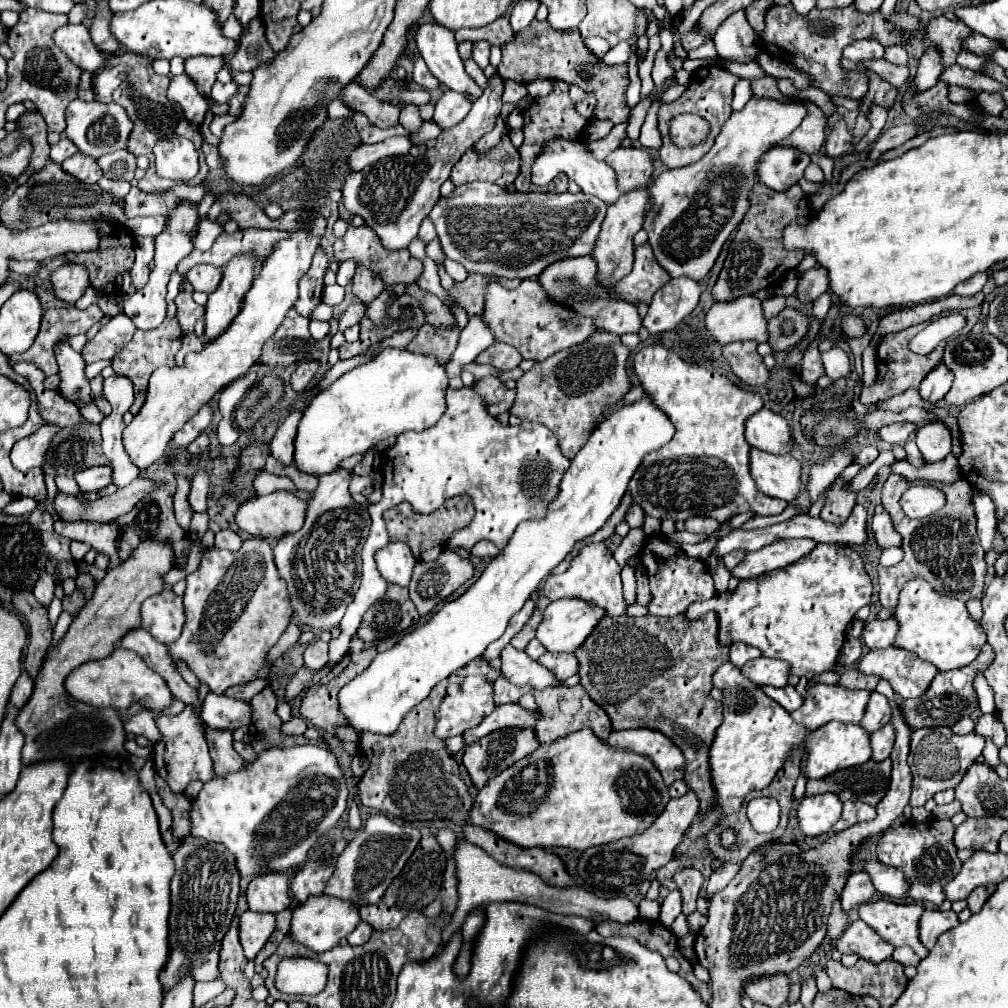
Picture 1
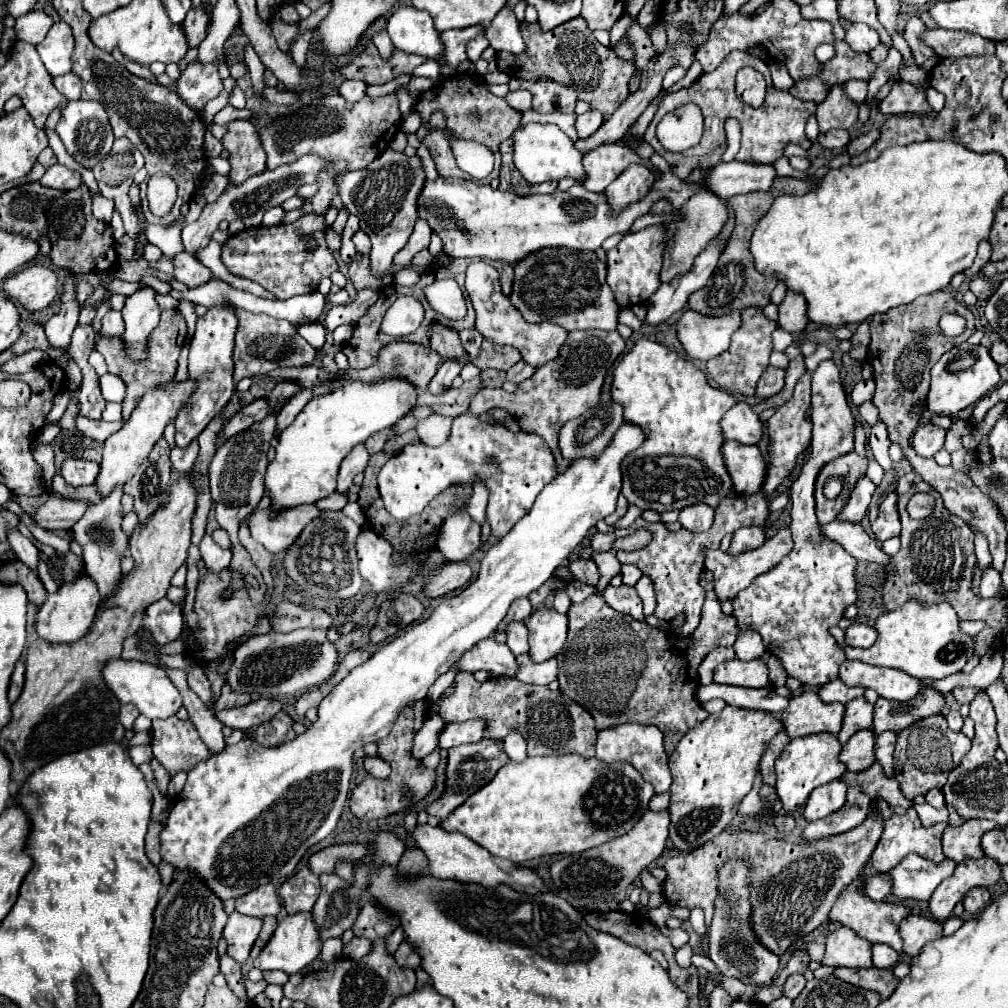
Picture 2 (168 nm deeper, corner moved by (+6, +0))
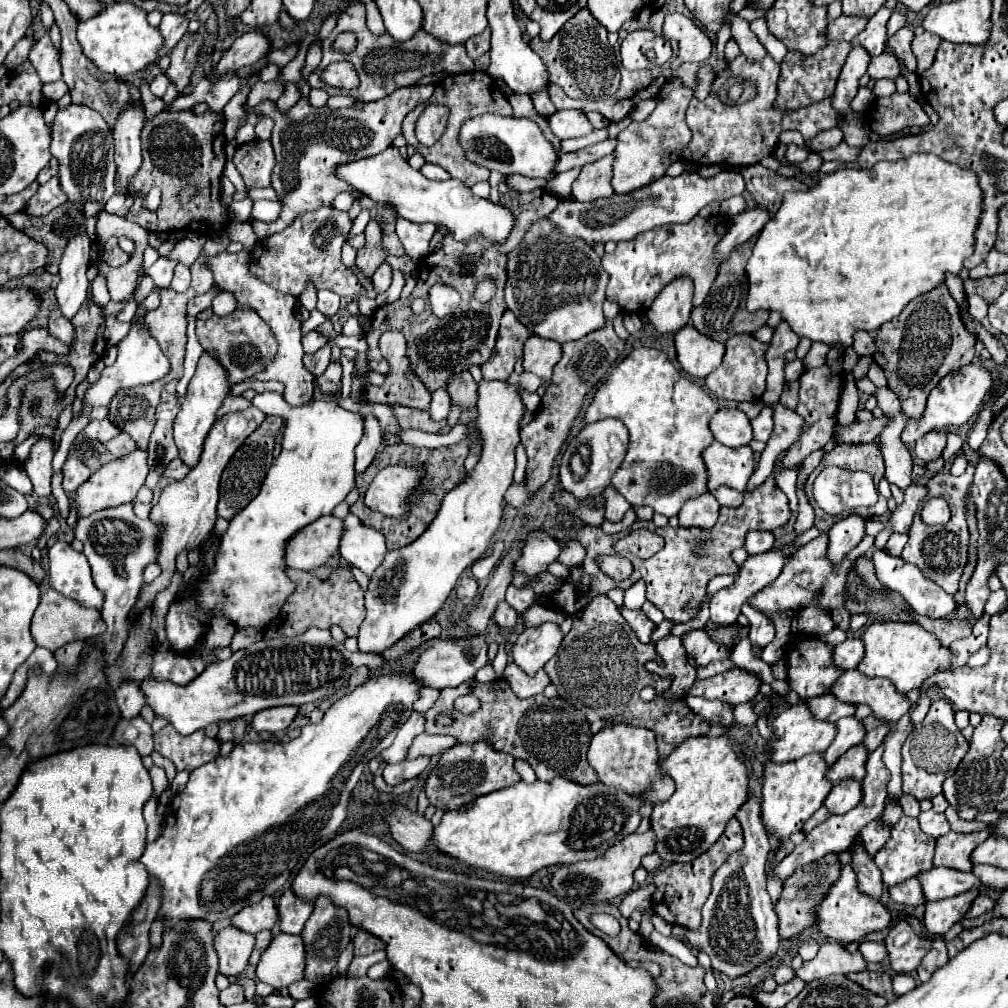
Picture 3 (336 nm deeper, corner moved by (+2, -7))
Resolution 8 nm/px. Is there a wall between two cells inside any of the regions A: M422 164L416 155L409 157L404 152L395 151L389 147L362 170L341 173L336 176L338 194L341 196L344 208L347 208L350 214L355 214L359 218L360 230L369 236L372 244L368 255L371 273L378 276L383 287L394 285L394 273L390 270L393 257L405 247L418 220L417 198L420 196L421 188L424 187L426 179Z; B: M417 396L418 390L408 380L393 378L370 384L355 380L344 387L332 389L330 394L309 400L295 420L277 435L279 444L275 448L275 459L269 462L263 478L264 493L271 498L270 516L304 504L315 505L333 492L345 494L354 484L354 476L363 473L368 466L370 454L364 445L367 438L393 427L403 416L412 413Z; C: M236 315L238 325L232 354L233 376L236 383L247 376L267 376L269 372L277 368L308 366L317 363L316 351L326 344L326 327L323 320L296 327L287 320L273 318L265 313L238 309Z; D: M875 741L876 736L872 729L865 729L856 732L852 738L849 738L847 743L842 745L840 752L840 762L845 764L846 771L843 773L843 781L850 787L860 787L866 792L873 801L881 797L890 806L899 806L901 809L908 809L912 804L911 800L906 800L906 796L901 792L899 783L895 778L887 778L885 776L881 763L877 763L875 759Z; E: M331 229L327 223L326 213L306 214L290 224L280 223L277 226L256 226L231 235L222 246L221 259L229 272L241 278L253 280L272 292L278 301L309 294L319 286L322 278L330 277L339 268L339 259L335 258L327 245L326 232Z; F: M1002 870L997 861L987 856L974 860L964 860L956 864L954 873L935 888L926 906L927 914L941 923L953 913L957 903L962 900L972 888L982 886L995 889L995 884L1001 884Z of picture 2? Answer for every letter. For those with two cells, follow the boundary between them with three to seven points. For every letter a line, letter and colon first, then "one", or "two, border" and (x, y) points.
A: one
B: two, border (363, 443), (358, 443), (340, 462), (336, 480), (336, 491)
C: two, border (296, 327), (296, 331), (316, 350)
D: two, border (875, 762), (862, 771), (846, 771)
E: one
F: one

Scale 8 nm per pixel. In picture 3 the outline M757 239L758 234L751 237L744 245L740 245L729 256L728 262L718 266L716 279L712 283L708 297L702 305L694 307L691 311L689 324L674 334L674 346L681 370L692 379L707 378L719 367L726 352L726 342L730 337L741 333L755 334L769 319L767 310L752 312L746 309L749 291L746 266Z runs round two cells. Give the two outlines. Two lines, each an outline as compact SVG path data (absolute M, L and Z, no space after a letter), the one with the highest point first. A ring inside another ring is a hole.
M758 234L744 245L740 245L734 253L729 256L726 263L718 266L715 281L713 281L708 297L702 305L694 307L690 314L690 322L697 332L711 337L716 341L727 342L733 335L741 333L755 334L759 328L764 327L769 319L769 311L761 309L747 311L746 302L749 291L746 266L752 255L752 249L758 239Z
M691 322L675 332L674 344L682 372L692 379L707 378L722 363L726 352L726 342L697 332Z

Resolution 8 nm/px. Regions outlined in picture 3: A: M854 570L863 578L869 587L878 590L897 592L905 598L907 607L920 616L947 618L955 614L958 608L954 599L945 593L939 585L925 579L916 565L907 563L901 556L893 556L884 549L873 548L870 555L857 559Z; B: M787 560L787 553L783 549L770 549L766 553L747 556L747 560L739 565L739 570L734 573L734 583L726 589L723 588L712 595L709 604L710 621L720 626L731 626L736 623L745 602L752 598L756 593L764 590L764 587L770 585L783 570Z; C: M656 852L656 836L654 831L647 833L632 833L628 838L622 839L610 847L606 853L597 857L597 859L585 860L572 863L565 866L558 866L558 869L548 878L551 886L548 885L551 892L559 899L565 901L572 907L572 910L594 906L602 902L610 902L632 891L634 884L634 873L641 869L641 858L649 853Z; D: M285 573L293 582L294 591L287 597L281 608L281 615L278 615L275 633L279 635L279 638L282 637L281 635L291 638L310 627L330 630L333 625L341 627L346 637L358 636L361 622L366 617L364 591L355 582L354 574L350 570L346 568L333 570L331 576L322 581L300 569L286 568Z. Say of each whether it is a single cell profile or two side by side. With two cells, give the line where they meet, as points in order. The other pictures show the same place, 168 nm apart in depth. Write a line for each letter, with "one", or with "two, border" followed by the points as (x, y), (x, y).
A: two, border (870, 555), (876, 578), (887, 588)
B: one
C: one
D: one

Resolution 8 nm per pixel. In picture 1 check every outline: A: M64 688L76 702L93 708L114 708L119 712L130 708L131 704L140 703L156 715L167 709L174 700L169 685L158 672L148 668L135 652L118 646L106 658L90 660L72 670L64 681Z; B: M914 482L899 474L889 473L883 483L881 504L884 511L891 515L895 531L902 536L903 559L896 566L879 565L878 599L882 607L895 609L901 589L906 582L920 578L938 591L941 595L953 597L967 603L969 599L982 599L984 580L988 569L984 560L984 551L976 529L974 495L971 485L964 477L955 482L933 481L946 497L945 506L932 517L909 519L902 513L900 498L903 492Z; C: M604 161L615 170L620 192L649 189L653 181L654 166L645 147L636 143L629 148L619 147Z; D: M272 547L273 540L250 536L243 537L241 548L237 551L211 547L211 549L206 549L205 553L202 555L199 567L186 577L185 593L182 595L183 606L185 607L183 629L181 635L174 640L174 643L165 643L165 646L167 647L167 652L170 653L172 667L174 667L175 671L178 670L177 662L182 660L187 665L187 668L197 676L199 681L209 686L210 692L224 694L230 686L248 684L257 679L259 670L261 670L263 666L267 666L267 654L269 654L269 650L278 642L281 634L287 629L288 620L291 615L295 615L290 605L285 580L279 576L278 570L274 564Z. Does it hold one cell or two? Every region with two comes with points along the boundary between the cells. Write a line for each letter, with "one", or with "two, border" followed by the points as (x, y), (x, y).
A: one
B: one
C: one
D: one

